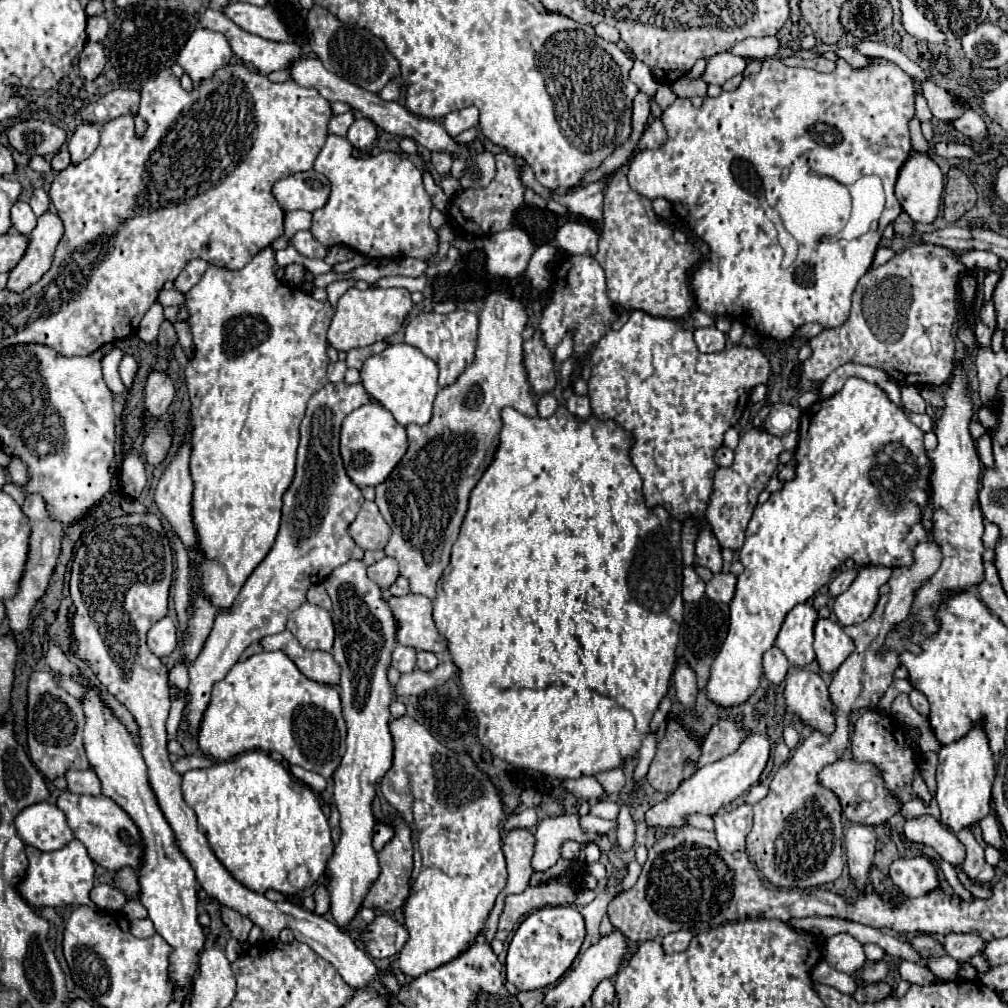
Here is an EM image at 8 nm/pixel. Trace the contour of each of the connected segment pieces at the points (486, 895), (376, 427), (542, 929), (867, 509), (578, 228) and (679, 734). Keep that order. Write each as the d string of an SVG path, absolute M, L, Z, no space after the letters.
M410 716L390 720L390 734L394 740L392 768L384 774L380 788L384 798L398 810L398 814L414 830L413 869L410 880L410 894L404 904L404 926L408 930L408 942L398 954L398 966L408 978L418 978L428 970L452 962L466 952L474 938L484 928L484 922L496 902L496 896L506 886L506 860L500 842L500 820L504 816L500 794L484 772L476 768L470 756L456 754L442 746L422 724Z
M368 402L354 412L350 412L342 422L340 434L340 452L344 460L344 468L356 486L378 486L388 478L400 458L406 454L408 440L406 428L400 426L390 410L386 410L378 402Z
M546 906L536 912L532 912L514 932L512 942L508 946L508 956L506 956L506 980L516 986L516 990L538 990L546 988L548 984L554 984L574 962L582 940L584 940L584 918L574 906Z
M848 378L844 388L840 392L836 392L834 396L830 398L822 398L818 400L816 404L812 404L810 408L820 408L818 412L814 412L810 418L808 418L808 430L806 434L800 432L800 440L798 440L798 448L794 452L794 460L796 460L796 476L794 480L790 482L784 482L782 490L778 492L772 492L770 498L766 500L766 504L760 504L756 506L754 514L752 514L752 520L748 524L748 530L746 530L746 540L744 540L744 546L740 548L740 562L744 564L744 572L738 574L738 582L736 582L736 594L730 602L730 628L728 628L728 636L712 664L712 670L710 670L710 680L708 680L708 698L720 706L736 706L736 704L742 704L750 698L750 694L754 694L754 690L758 688L760 684L760 676L762 676L762 654L764 650L770 650L774 646L774 640L778 636L778 630L786 618L786 614L800 602L806 602L808 598L812 598L824 584L828 584L832 572L844 564L848 558L852 558L858 566L868 566L868 564L882 564L882 566L888 566L888 568L896 568L896 566L912 566L914 564L914 548L916 544L920 542L926 542L928 540L928 534L922 526L922 514L928 506L928 496L930 496L930 472L932 472L932 466L930 464L930 458L922 446L922 438L924 438L924 432L896 406L890 402L890 398L886 396L886 392L876 386L876 384L870 384L862 378Z
M566 222L556 234L556 242L568 254L594 256L598 252L598 234L588 224Z
M668 720L666 732L658 742L656 756L646 776L652 788L662 794L676 790L684 778L694 774L700 748L700 740L694 738L678 720Z

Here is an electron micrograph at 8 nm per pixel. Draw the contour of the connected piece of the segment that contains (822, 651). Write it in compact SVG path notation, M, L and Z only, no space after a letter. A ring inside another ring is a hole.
M818 618L814 624L814 652L824 672L836 672L840 662L852 654L852 638L848 638L838 622Z

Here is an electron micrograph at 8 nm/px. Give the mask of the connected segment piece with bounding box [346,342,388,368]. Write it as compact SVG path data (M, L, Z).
M376 342L372 346L366 346L366 348L356 348L356 350L350 350L348 352L348 358L346 358L346 366L348 368L362 368L362 362L378 352L382 352L388 344L386 342Z

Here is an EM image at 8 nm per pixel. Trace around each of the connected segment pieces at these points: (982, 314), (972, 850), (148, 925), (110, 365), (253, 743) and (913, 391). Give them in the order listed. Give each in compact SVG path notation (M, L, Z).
M992 300L982 302L982 306L978 310L978 320L984 322L990 330L996 328L996 310L994 310L994 302Z
M962 828L962 830L952 830L950 832L964 844L966 848L966 860L962 864L962 872L968 876L970 882L978 882L978 884L988 884L994 878L994 868L986 864L984 860L984 852L982 846L976 842L974 834L970 832L970 828Z
M144 918L144 920L132 920L130 924L130 932L136 936L136 938L150 938L154 936L154 924L150 918Z
M114 348L108 356L104 356L102 360L102 374L104 374L104 380L108 384L108 388L116 394L122 394L126 388L124 384L120 382L120 374L118 374L118 364L120 360L124 358L124 352L120 348Z
M280 650L276 652L260 652L250 656L244 662L236 662L234 668L226 674L224 680L212 686L210 704L202 714L202 722L198 728L198 748L206 756L216 762L230 760L246 750L264 750L264 752L280 752L290 764L302 766L304 770L312 770L322 774L324 778L332 778L340 760L344 756L344 738L346 724L340 710L340 694L334 686L318 684L306 678L296 664Z
M902 386L902 404L908 412L926 412L926 402L920 396L920 390L916 386Z

